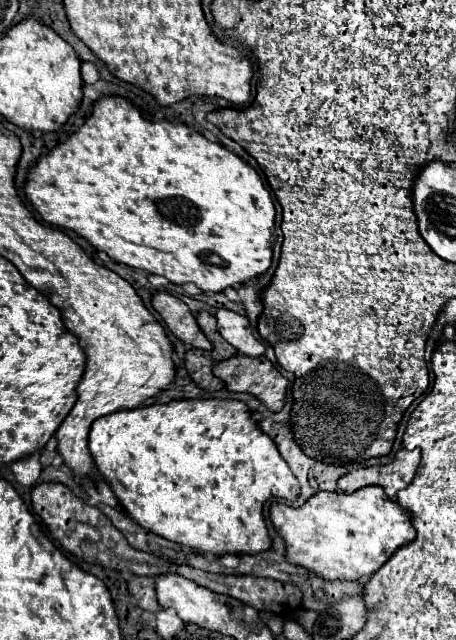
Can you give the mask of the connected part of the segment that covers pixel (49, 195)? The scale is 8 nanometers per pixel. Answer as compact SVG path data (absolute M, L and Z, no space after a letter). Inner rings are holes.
M118 96L102 98L96 102L94 112L86 120L86 124L80 126L68 142L56 146L48 156L44 156L36 162L36 166L30 170L30 180L26 182L24 190L26 190L28 200L34 204L34 208L38 210L38 214L42 216L44 222L58 226L58 228L74 230L76 234L86 238L94 248L106 252L112 260L126 264L130 268L136 268L136 270L144 270L148 274L164 276L172 284L182 286L182 284L192 282L204 292L222 292L226 288L232 288L232 286L238 286L252 278L262 276L272 264L272 230L274 230L276 210L274 210L274 200L272 200L270 192L264 188L258 172L252 166L248 166L244 160L240 160L236 154L226 150L224 146L206 140L202 134L198 134L190 126L180 124L180 122L174 124L174 122L166 122L166 120L144 118L134 104L130 104L128 100L118 98Z

